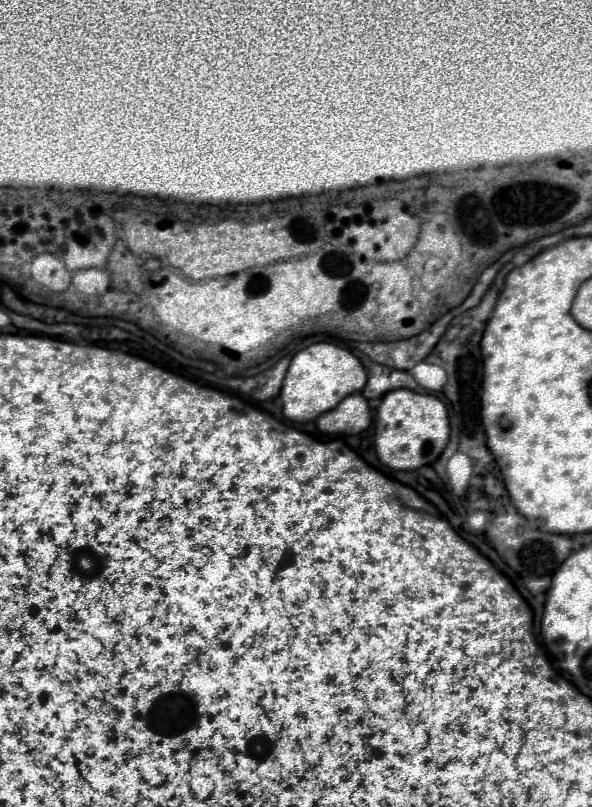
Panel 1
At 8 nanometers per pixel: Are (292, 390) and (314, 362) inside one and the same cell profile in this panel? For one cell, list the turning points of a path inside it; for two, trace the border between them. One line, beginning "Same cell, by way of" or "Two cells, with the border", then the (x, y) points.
Same cell, by way of (308, 385)

